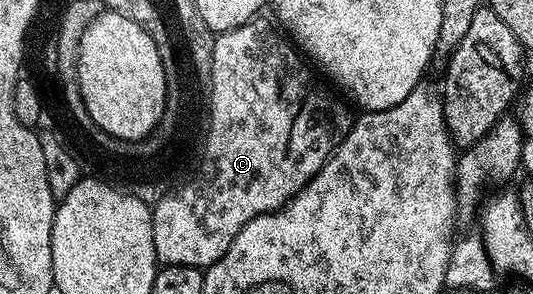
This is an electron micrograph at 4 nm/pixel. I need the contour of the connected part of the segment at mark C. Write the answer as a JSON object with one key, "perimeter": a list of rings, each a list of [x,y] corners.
{"perimeter":[[[250,21],[230,31],[220,32],[216,36],[214,41],[214,87],[216,87],[216,94],[213,95],[213,132],[210,135],[208,159],[205,160],[204,167],[199,171],[201,180],[198,183],[182,182],[176,189],[169,191],[160,200],[154,202],[151,207],[155,253],[162,264],[171,267],[199,267],[204,269],[210,267],[215,261],[219,261],[219,257],[223,257],[223,253],[227,253],[227,249],[231,249],[231,241],[235,241],[239,229],[243,229],[243,225],[247,225],[247,221],[277,211],[312,181],[315,173],[319,173],[319,169],[323,169],[325,162],[333,156],[334,149],[341,144],[343,137],[350,129],[351,114],[349,115],[348,109],[344,107],[346,104],[336,94],[333,94],[334,96],[324,95],[317,88],[317,83],[313,80],[312,73],[309,72],[310,64],[303,58],[302,52],[276,26],[273,26],[274,28],[268,27],[267,24],[261,22]]]}

